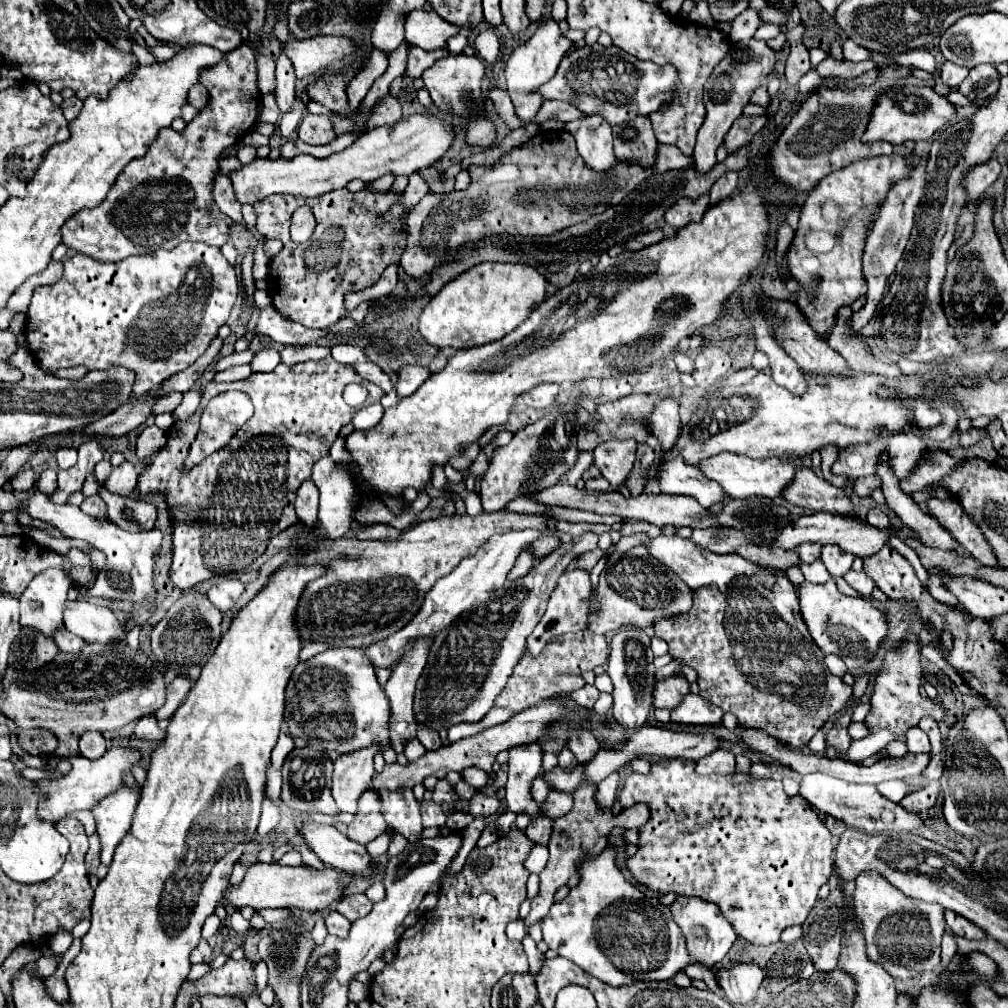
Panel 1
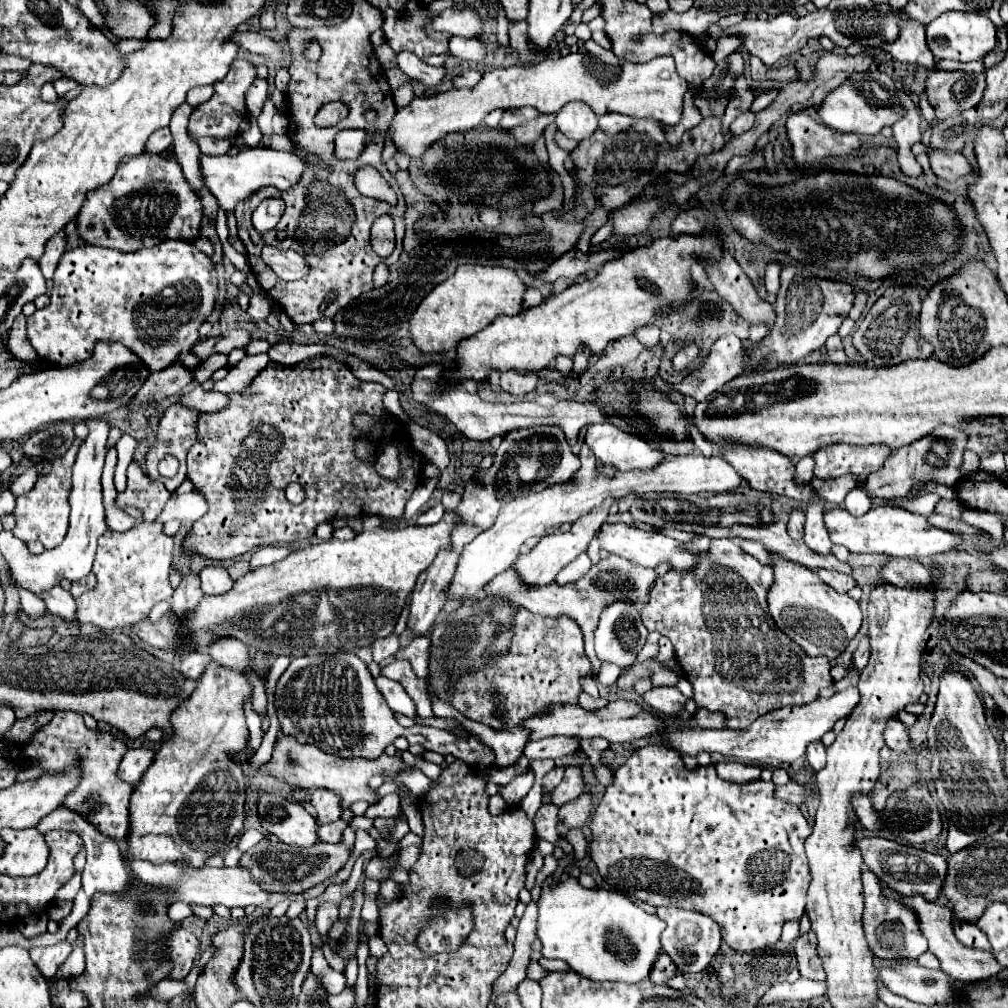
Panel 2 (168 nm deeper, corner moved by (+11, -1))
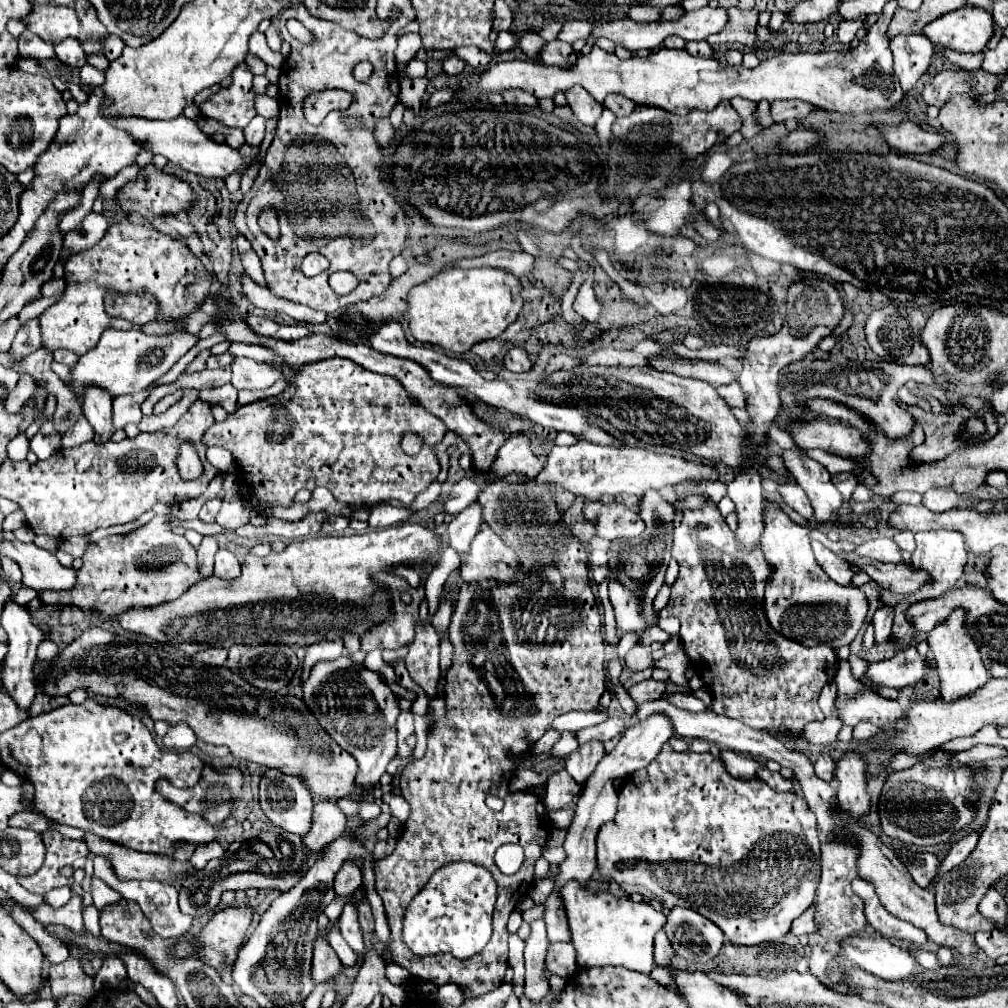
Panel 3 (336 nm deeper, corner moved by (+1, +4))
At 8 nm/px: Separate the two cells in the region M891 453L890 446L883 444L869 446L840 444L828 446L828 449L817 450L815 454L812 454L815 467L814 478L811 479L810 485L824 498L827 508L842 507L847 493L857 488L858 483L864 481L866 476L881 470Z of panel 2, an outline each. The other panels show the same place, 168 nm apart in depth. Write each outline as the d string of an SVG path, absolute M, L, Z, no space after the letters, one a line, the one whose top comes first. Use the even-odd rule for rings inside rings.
M883 444L828 446L828 449L817 450L812 454L815 462L814 477L827 480L853 474L864 481L866 476L883 468L891 453L890 446Z
M844 474L841 477L823 480L812 478L810 485L816 493L824 498L827 508L842 507L847 493L858 487L860 478L853 474Z

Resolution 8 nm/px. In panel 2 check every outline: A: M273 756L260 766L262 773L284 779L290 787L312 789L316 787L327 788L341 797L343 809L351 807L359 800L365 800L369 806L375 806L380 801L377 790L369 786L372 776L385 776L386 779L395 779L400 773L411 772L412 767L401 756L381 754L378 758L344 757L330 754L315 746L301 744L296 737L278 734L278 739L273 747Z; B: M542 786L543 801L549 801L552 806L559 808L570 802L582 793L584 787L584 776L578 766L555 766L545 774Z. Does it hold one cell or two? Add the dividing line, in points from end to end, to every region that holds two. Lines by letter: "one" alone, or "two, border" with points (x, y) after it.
A: one
B: two, border (566, 768), (561, 780), (550, 792), (549, 801)

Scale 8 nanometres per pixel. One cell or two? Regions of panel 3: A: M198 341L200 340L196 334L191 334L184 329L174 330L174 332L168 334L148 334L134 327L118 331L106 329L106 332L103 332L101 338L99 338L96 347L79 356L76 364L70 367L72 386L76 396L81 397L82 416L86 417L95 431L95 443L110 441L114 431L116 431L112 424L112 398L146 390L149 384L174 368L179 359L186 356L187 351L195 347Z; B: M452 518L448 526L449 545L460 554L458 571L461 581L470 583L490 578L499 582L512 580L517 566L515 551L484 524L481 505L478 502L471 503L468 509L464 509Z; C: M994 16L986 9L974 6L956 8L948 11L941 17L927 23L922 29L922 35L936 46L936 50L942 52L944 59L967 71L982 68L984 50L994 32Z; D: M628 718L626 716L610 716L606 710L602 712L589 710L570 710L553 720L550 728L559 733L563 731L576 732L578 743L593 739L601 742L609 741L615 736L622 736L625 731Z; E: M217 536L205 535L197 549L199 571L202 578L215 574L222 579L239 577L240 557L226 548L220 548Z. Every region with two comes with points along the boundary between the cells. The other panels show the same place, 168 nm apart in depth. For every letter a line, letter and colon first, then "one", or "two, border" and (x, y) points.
A: two, border (81, 396), (82, 391), (89, 384), (96, 384), (104, 388), (112, 397)
B: two, border (484, 524), (473, 537), (470, 545), (460, 554)
C: two, border (936, 47), (966, 53), (983, 52)
D: two, border (608, 716), (602, 722), (586, 726), (576, 732)
E: two, border (220, 548), (216, 551), (213, 558), (214, 573)

